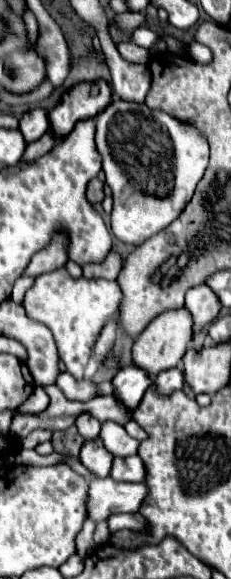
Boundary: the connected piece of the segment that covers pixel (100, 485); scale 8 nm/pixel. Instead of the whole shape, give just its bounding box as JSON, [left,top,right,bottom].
[90,478,148,520]

